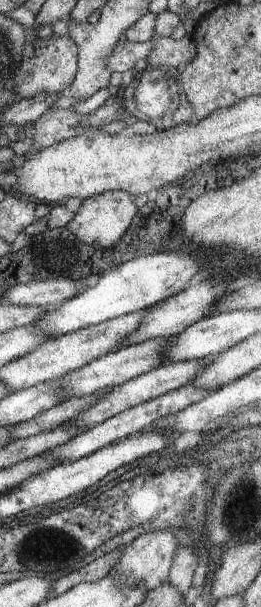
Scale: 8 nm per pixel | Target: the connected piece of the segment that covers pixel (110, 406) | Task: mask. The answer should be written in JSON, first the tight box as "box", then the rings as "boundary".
{"box":[62,359,207,427],"boundary":[[[204,359],[183,360],[175,363],[164,363],[150,372],[141,374],[128,382],[110,388],[108,392],[86,412],[79,414],[74,420],[68,421],[62,427],[73,427],[74,425],[94,426],[104,422],[115,414],[121,413],[126,409],[132,408],[137,404],[152,400],[153,398],[162,396],[163,394],[172,392],[185,384],[192,383],[200,373],[207,367],[207,362]]]}

